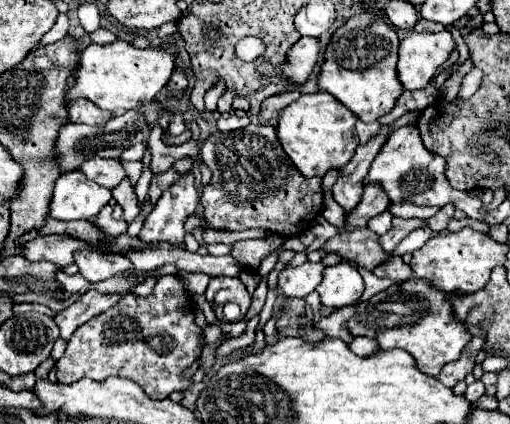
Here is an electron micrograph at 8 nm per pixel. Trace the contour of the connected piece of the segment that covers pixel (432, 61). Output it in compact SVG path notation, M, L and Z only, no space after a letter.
M449 30L437 34L407 32L401 38L397 60L397 76L403 90L425 88L453 50L455 42Z

